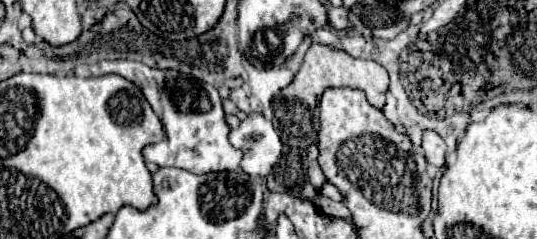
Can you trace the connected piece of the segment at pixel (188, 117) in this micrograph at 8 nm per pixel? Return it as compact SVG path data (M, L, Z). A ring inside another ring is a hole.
M115 60L115 62L99 62L89 66L93 76L105 74L119 74L131 80L135 86L141 88L147 102L153 106L157 116L163 122L165 140L147 146L143 156L147 162L153 162L161 168L181 168L193 174L207 174L219 170L239 170L239 162L243 152L229 142L229 124L225 122L225 112L221 106L221 98L211 84L199 82L175 70L157 70L149 68L141 62L133 60Z

